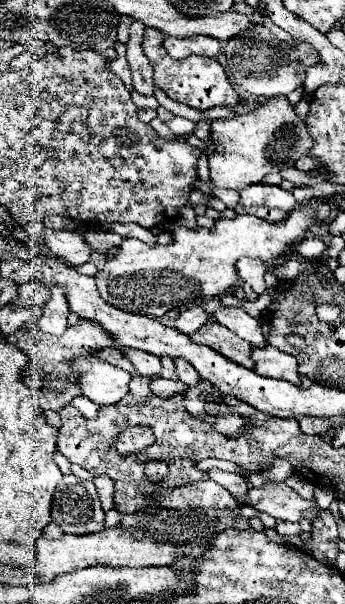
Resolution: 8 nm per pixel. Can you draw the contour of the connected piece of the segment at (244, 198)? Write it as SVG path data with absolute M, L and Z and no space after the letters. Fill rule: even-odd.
M252 184L240 192L236 214L252 214L268 222L280 222L296 206L292 192L270 184Z

